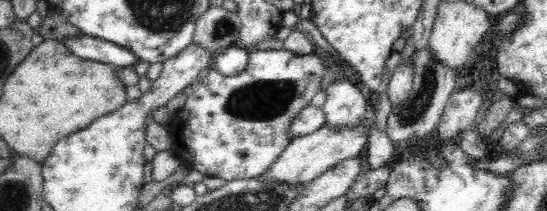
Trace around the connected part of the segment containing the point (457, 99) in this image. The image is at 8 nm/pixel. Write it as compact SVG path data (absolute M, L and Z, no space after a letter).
M456 89L447 100L447 105L437 124L440 140L458 139L461 132L471 128L478 109L486 106L484 93L472 89Z

